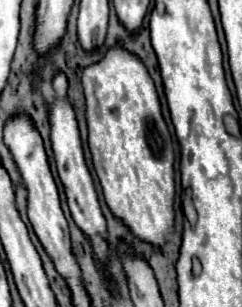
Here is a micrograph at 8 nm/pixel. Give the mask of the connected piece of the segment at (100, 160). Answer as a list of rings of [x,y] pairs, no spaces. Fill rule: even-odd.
[[[120,46],[108,50],[108,54],[94,66],[88,66],[82,74],[82,86],[86,94],[86,118],[88,118],[88,144],[94,160],[96,174],[100,178],[106,204],[110,212],[122,220],[130,232],[142,242],[162,248],[168,234],[174,230],[174,150],[172,138],[162,118],[160,100],[146,66]]]

